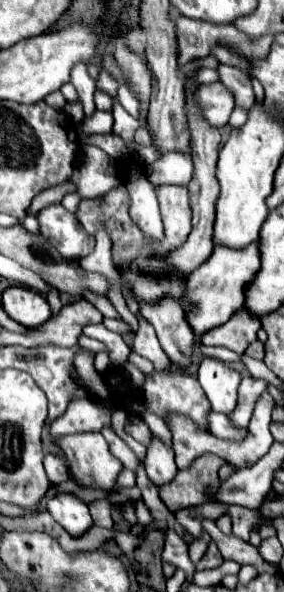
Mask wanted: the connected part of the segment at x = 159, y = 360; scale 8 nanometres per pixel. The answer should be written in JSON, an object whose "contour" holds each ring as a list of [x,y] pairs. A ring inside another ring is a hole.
{"contour":[[[137,315],[137,321],[139,321],[139,329],[133,339],[133,351],[139,353],[141,357],[147,357],[159,371],[161,371],[161,367],[169,367],[171,361],[165,355],[165,351],[161,351],[161,345],[157,341],[153,325],[147,319],[143,319],[141,315]]]}

